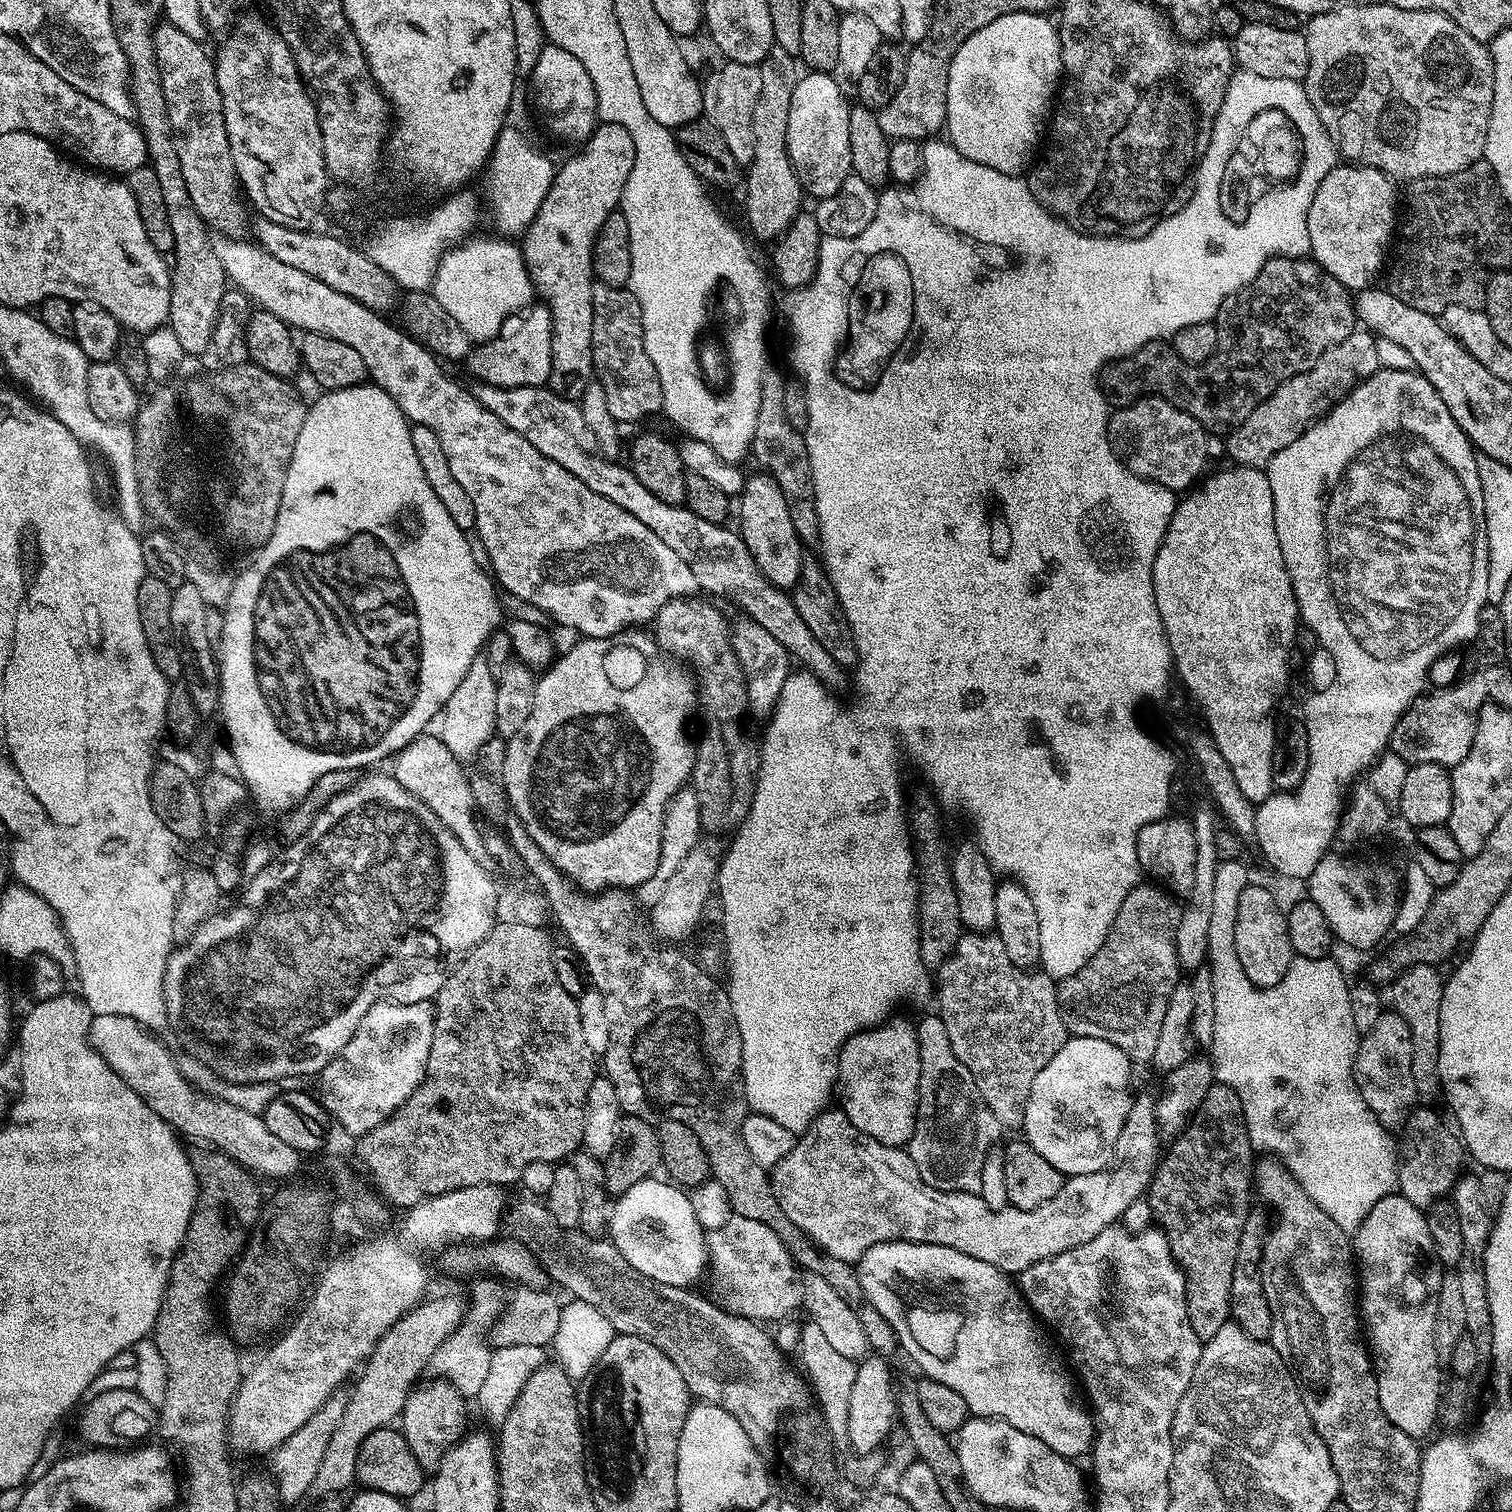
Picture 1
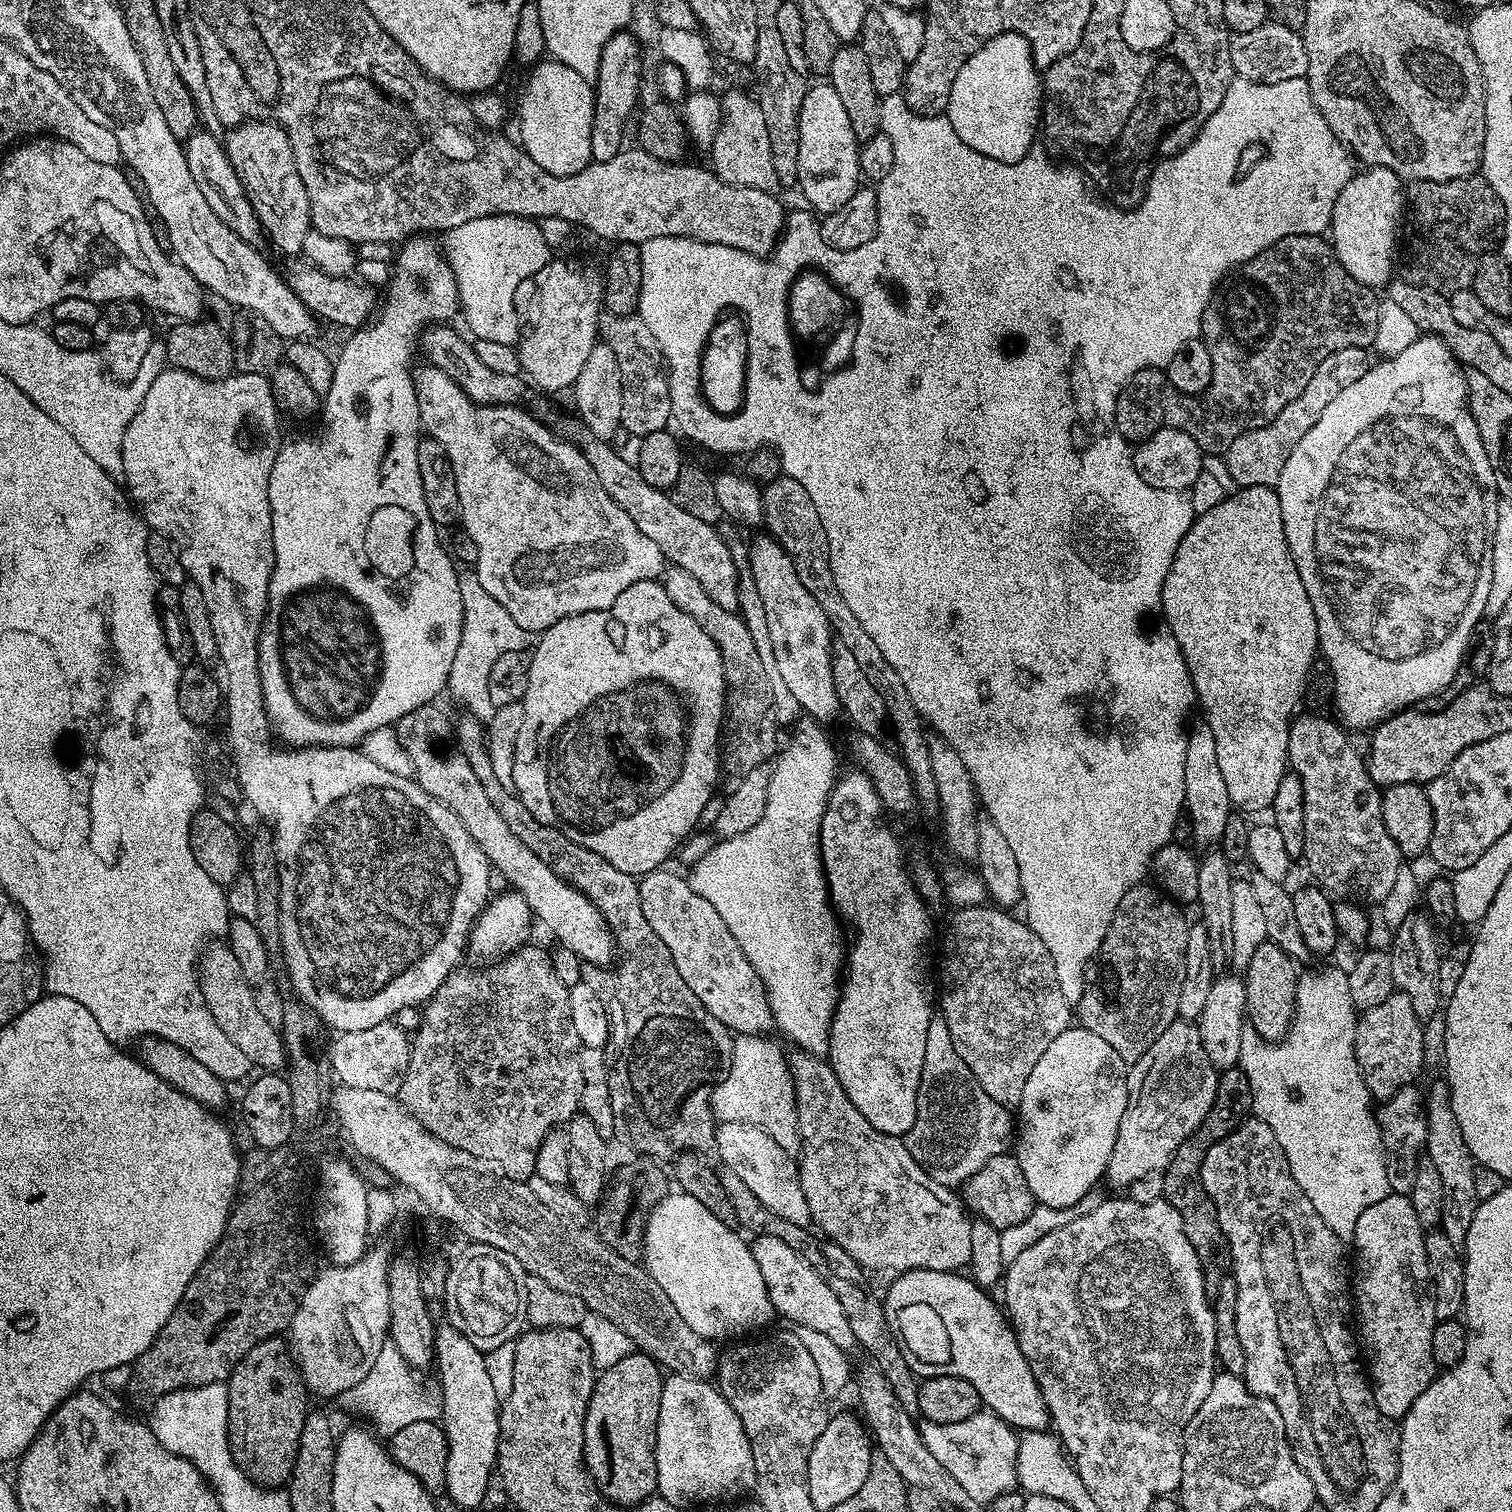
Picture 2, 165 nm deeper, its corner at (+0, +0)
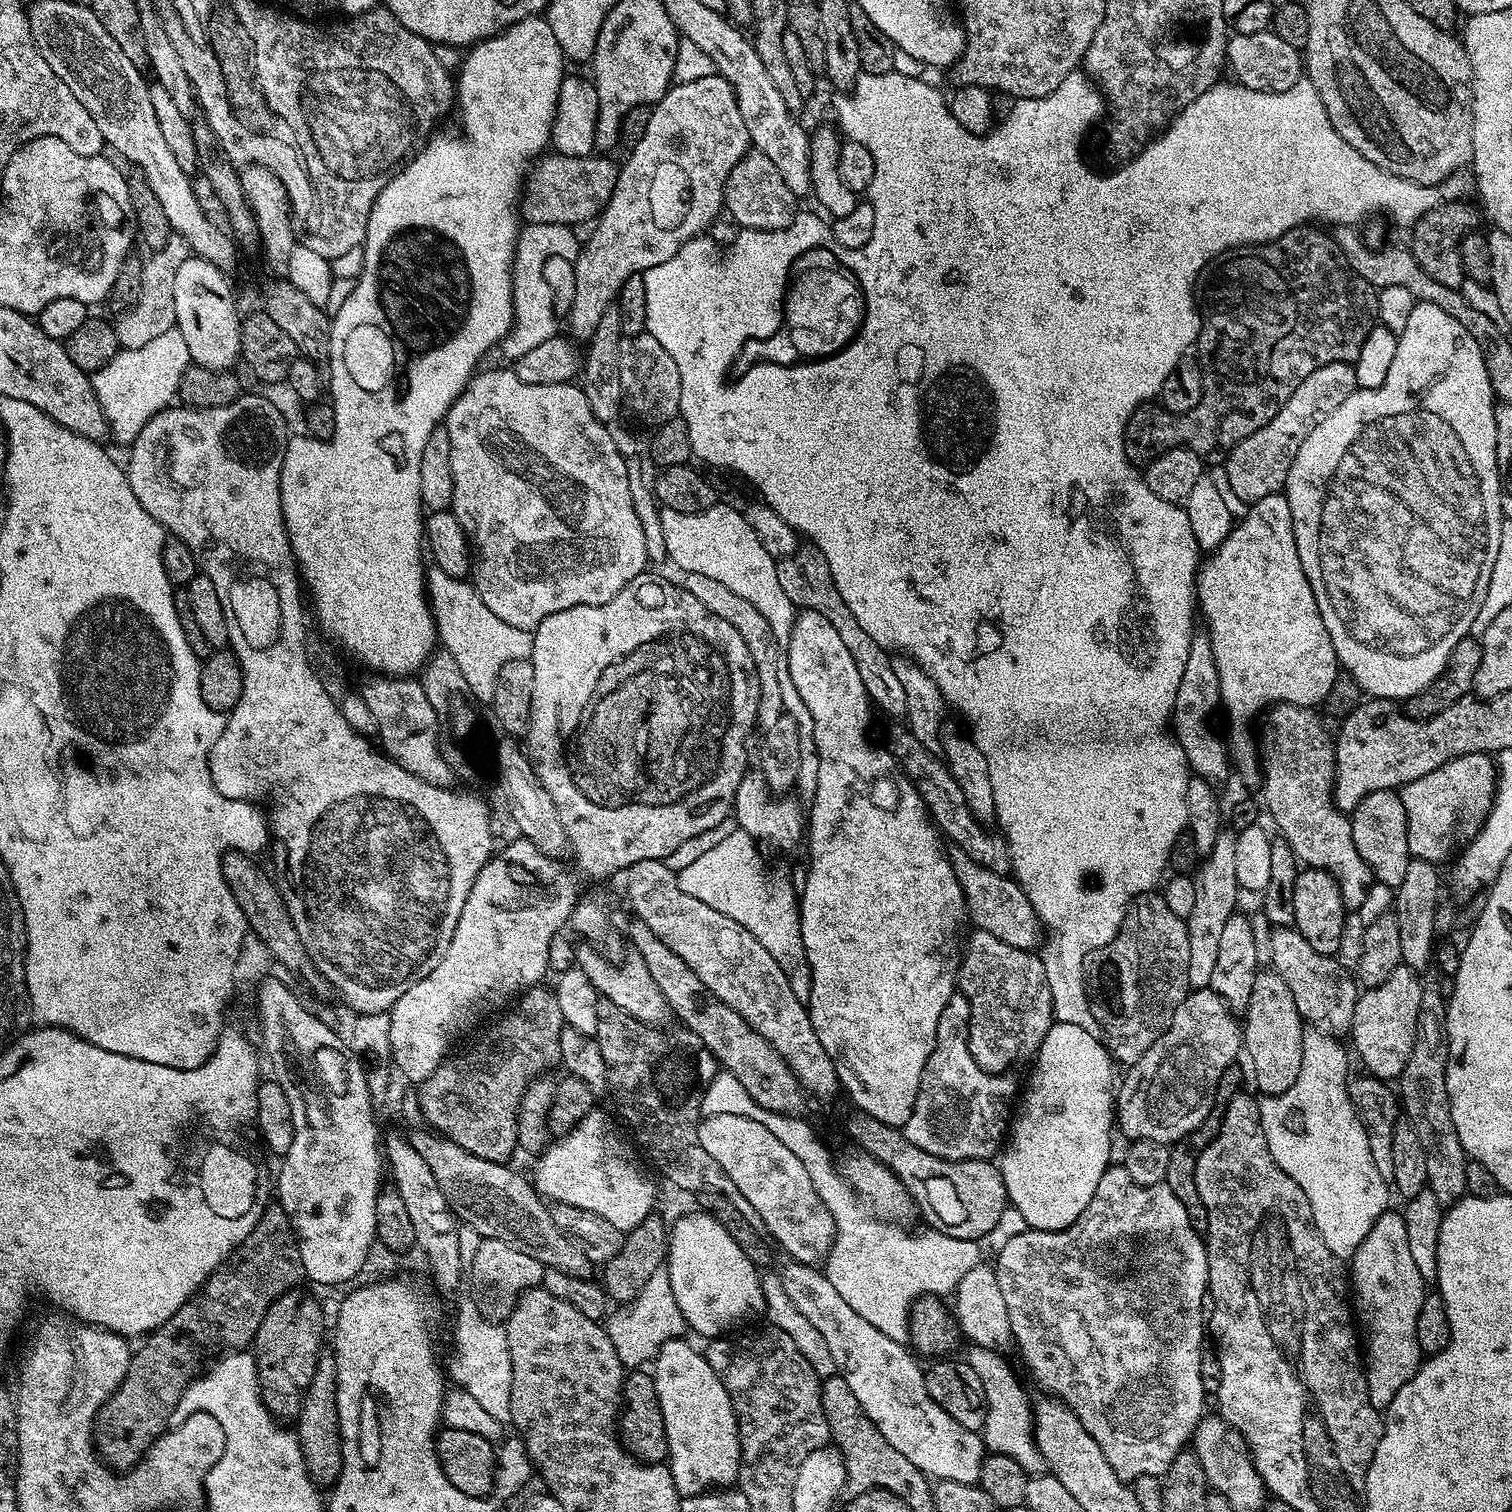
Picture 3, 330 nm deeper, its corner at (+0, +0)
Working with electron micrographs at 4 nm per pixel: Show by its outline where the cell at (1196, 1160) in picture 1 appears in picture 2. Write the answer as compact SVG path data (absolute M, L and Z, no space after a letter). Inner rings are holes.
M1239 1066L1223 1069L1219 1077L1214 1106L1210 1106L1210 1114L1206 1114L1198 1130L1194 1130L1194 1134L1190 1134L1190 1138L1186 1138L1182 1146L1178 1146L1178 1150L1170 1158L1168 1167L1162 1173L1164 1177L1163 1199L1172 1204L1174 1210L1178 1210L1178 1214L1182 1214L1184 1233L1186 1238L1190 1238L1190 1246L1194 1246L1198 1254L1198 1262L1202 1266L1204 1275L1204 1293L1209 1298L1218 1295L1224 1276L1229 1275L1232 1252L1228 1248L1226 1234L1222 1234L1222 1226L1218 1226L1216 1207L1202 1186L1200 1177L1202 1158L1206 1158L1206 1150L1210 1150L1214 1142L1226 1138L1246 1119L1252 1103L1250 1082Z

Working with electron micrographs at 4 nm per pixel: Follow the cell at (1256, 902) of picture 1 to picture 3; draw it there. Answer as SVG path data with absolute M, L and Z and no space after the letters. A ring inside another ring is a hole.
M1257 971L1254 990L1250 990L1250 1002L1242 1016L1242 1048L1246 1056L1248 1052L1248 1060L1256 1071L1256 1084L1264 1096L1277 1096L1290 1090L1294 1078L1298 1078L1298 1070L1302 1070L1302 1038L1305 1031L1306 1021L1301 1016L1298 1006L1294 1006L1294 994L1290 994L1290 986L1286 986L1286 982L1282 982L1282 978L1276 972Z

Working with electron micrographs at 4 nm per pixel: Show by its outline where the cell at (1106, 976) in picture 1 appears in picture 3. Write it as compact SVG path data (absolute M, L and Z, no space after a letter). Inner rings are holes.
M1153 890L1144 892L1128 905L1118 934L1106 946L1094 950L1084 959L1084 982L1088 986L1088 1001L1092 1016L1100 1023L1106 1047L1117 1065L1130 1066L1158 1042L1160 1035L1172 1025L1174 1010L1190 991L1190 938L1188 921L1166 906L1163 895Z

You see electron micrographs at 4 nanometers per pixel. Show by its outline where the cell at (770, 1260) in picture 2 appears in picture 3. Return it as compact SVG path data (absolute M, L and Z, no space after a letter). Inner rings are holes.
M788 1262L784 1272L779 1273L779 1277L782 1290L786 1290L790 1302L794 1302L794 1307L805 1318L810 1318L810 1326L814 1326L814 1330L818 1330L822 1338L826 1338L826 1347L829 1348L830 1354L834 1354L838 1374L846 1378L846 1386L850 1386L850 1394L858 1398L858 1406L862 1406L866 1418L874 1422L882 1438L886 1438L886 1442L890 1442L890 1446L894 1446L894 1450L898 1450L902 1458L910 1458L910 1462L914 1462L914 1466L918 1466L918 1470L933 1481L949 1480L963 1484L976 1484L979 1481L982 1462L986 1455L981 1433L966 1430L966 1426L958 1426L958 1422L954 1422L954 1418L950 1418L950 1414L946 1414L946 1410L942 1410L942 1406L938 1406L938 1402L930 1398L924 1381L925 1369L922 1364L920 1368L919 1362L915 1360L917 1357L901 1341L882 1334L878 1326L870 1326L866 1318L861 1318L841 1298L838 1290L830 1286L828 1277L819 1267Z

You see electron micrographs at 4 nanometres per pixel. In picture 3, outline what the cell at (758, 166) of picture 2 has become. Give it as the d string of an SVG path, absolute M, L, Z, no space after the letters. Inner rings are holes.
M749 150L730 170L724 187L724 208L740 223L741 229L753 228L763 232L782 230L790 224L798 211L798 198L778 174L778 166L766 154Z

